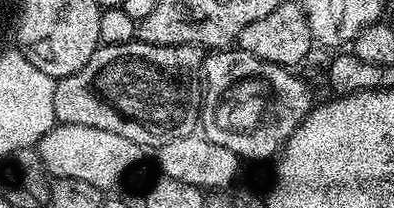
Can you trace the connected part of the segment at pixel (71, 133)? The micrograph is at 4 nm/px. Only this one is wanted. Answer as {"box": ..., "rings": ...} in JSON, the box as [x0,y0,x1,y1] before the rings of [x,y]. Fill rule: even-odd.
{"box":[34,124,146,192],"rings":[[[57,124],[50,132],[42,135],[34,149],[53,179],[86,180],[86,184],[94,184],[94,188],[105,192],[119,191],[116,189],[131,176],[132,169],[146,154],[145,147],[134,144],[134,140],[126,140],[126,136],[118,136],[116,132],[102,132],[102,128],[86,128],[86,124]]]}

